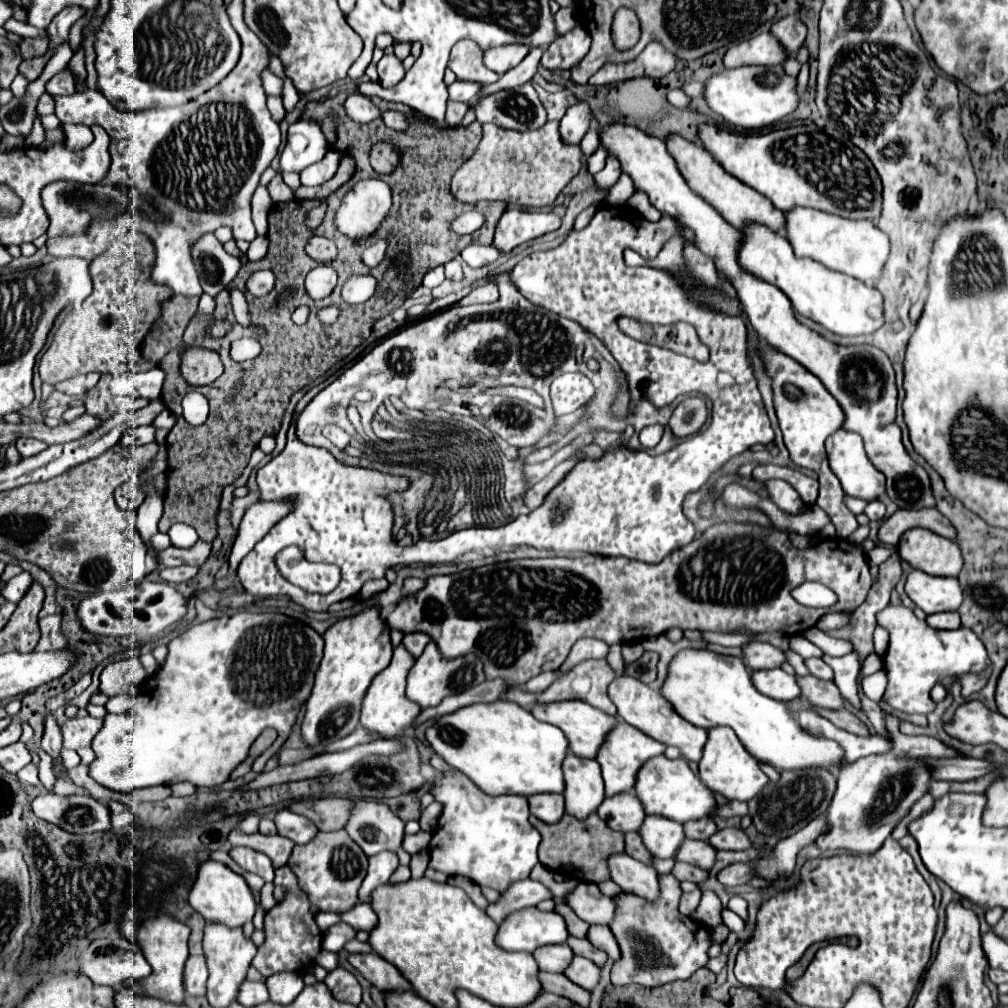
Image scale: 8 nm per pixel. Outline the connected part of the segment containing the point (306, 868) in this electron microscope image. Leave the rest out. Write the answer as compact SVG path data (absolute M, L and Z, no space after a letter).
M346 830L320 832L312 842L296 846L288 866L298 876L300 888L308 894L310 902L322 912L348 912L358 904L358 888L368 870L368 856L348 836Z

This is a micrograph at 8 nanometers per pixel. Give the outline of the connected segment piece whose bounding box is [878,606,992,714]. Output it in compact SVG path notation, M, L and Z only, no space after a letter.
M887 606L878 614L878 624L890 632L890 642L882 658L882 668L888 676L888 686L880 700L884 708L904 714L930 714L936 708L936 702L930 698L930 690L936 684L948 676L982 672L992 664L984 644L972 630L934 630L906 606Z

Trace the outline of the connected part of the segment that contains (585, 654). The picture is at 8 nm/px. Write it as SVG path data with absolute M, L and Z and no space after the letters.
M580 638L580 640L572 646L572 650L570 650L566 662L560 666L560 672L566 674L566 672L572 670L580 660L606 658L608 650L610 650L610 646L604 646L604 642L600 642L600 640L596 640L596 638Z

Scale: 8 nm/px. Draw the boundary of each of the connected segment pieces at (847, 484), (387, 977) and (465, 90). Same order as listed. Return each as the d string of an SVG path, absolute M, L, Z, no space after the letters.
M836 430L826 440L826 452L828 452L830 468L838 476L838 480L840 480L840 484L848 496L872 502L872 500L880 498L880 494L884 494L884 476L874 468L874 464L866 456L864 442L858 434L852 434L848 430Z
M352 954L350 964L368 980L372 982L380 992L406 992L412 990L412 986L404 980L404 976L398 972L396 966L386 962L378 954Z
M456 80L454 84L448 86L450 100L456 100L456 102L470 102L478 92L480 92L480 84L472 84L472 82Z

